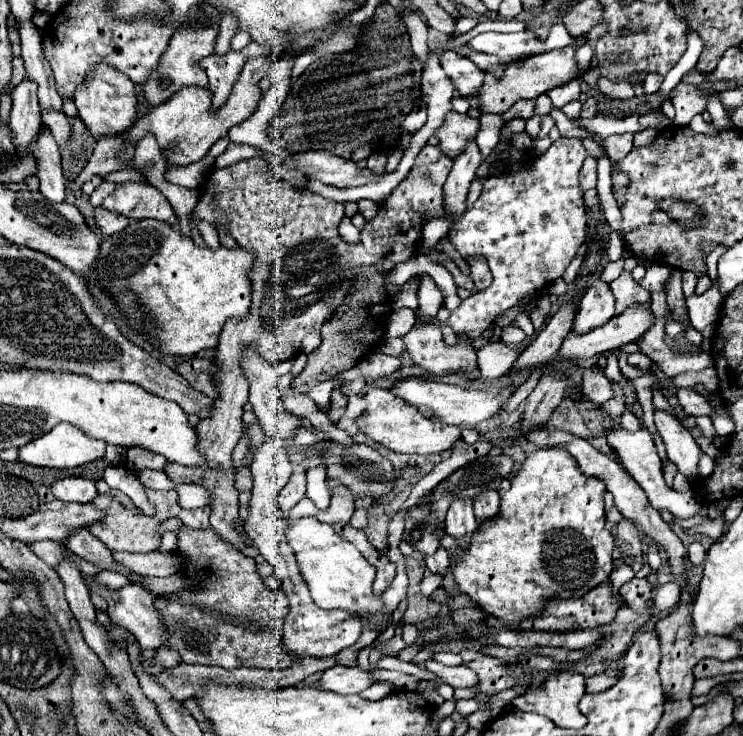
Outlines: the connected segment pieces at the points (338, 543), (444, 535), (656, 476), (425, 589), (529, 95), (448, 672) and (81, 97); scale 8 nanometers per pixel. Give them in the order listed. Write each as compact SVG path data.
M317 517L285 519L285 537L295 553L303 581L307 583L313 601L321 609L345 609L357 615L373 615L371 623L379 621L383 613L383 601L373 595L371 583L375 579L375 569L363 559L363 555L345 539L341 539L331 525L321 523Z
M543 447L529 453L521 469L509 479L509 487L499 489L499 493L499 513L485 519L475 529L467 547L459 547L457 539L447 531L441 531L441 547L449 553L451 573L459 585L459 591L469 595L481 611L503 619L503 627L519 631L517 623L537 615L545 599L583 597L589 589L603 583L613 571L611 553L615 543L611 533L605 529L605 483L597 477L581 473L579 465L565 447Z
M613 425L607 429L609 431L609 445L617 451L619 459L621 459L621 465L625 467L625 471L641 485L641 489L647 493L647 499L649 503L655 507L655 509L665 509L669 513L673 513L677 519L691 519L693 515L697 515L701 511L701 503L695 495L685 495L685 493L679 493L671 487L667 487L665 479L663 479L663 465L661 465L661 459L655 451L655 441L653 441L653 435L643 429L643 431L637 431L637 433L627 433L621 429L621 425Z
M429 573L429 575L425 575L425 579L419 583L419 589L421 589L423 595L431 595L435 589L441 587L441 583L443 583L443 577Z
M567 45L567 47L561 47L561 49L531 55L523 61L507 63L501 79L497 79L493 73L487 71L485 81L479 87L477 95L469 95L469 97L463 97L463 99L467 99L469 105L479 109L481 113L503 113L503 111L511 109L513 103L519 101L519 99L535 99L537 95L543 95L545 91L549 91L553 87L559 87L559 85L571 81L577 75L575 49L577 49L575 45Z
M427 659L425 667L433 675L437 675L437 679L441 679L447 685L451 685L453 689L455 687L473 687L473 685L477 685L477 675L469 667L465 667L465 665L447 667L447 665L441 665L435 659Z
M99 63L91 71L87 71L87 77L77 87L73 101L77 105L79 117L95 137L109 135L111 131L123 131L123 127L131 127L131 123L135 121L135 113L137 113L135 83L107 63Z

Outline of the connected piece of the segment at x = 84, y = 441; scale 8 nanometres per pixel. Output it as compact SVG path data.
M59 423L57 427L53 427L49 433L45 433L43 437L37 437L33 441L29 441L27 445L19 447L19 457L17 461L21 463L29 463L35 467L51 467L51 469L75 469L81 467L85 463L91 463L95 459L101 459L105 453L105 443L97 441L97 439L89 439L87 435L83 435L83 431L79 431L77 427L71 427L69 423Z

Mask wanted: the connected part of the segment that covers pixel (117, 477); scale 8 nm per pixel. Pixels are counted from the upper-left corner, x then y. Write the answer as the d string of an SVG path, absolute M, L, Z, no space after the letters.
M125 465L107 467L103 472L103 479L111 488L127 495L143 513L151 516L154 514L154 505L145 497L145 487Z

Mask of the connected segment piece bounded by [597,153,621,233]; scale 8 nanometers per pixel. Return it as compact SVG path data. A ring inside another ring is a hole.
M603 153L603 157L597 163L597 193L599 193L599 201L601 201L601 209L603 215L607 219L607 223L619 233L621 231L621 213L613 195L613 187L611 187L611 161L607 157L607 153Z

